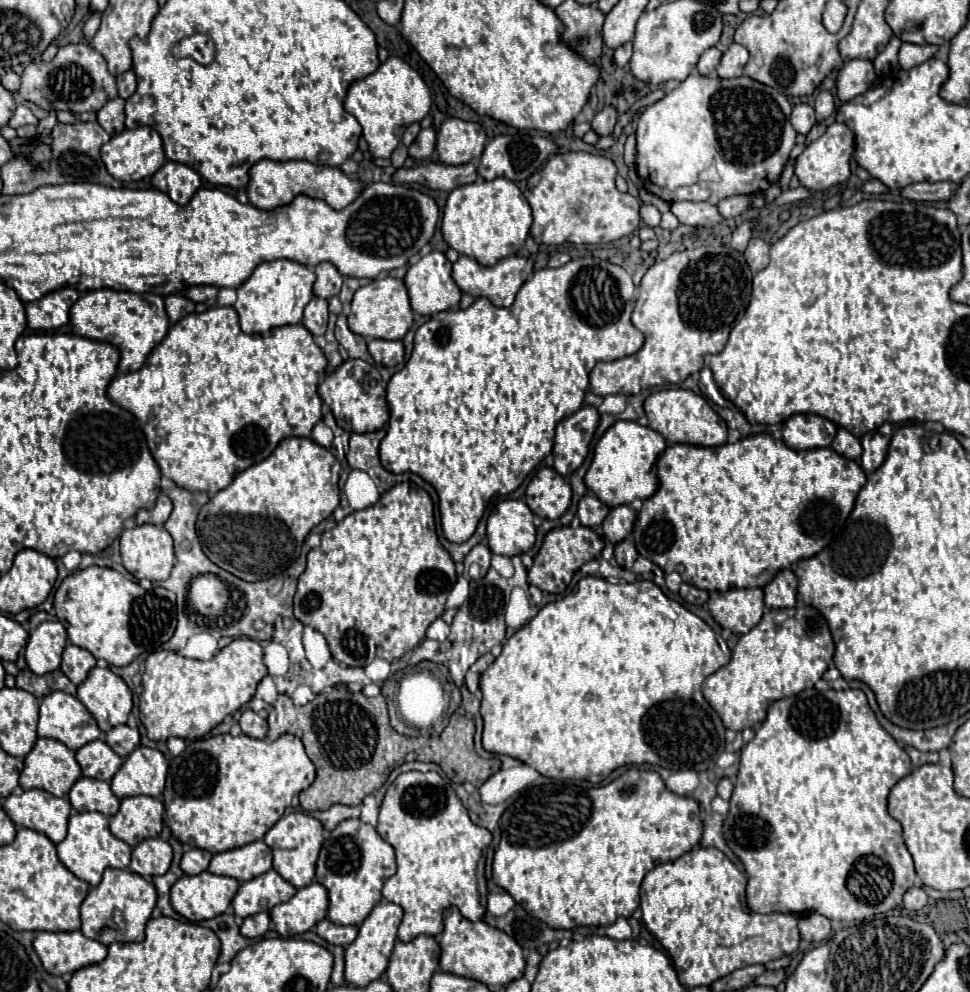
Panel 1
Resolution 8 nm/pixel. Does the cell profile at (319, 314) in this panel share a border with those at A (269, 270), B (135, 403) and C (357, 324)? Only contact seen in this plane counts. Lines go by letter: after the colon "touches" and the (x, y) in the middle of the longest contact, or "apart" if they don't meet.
A: touches (303, 309)
B: touches (308, 330)
C: apart

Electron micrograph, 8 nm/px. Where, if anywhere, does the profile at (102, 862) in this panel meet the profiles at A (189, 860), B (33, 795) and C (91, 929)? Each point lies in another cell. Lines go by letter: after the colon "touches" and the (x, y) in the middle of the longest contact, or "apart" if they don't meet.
A: apart
B: touches (66, 828)
C: touches (104, 870)

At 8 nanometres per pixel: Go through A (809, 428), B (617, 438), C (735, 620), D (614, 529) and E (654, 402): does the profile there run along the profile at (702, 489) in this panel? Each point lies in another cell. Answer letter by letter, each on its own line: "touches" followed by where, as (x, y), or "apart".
A: touches (800, 449)
B: touches (656, 475)
C: touches (736, 587)
D: touches (634, 522)
E: touches (697, 445)

